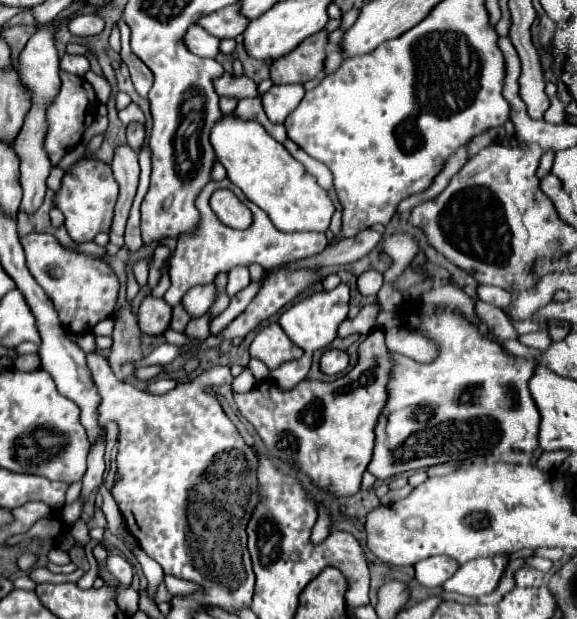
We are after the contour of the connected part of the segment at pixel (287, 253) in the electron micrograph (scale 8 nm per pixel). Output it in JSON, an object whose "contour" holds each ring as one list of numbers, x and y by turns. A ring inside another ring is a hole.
{"contour":[[224,178,220,182,208,182,202,188,202,192,198,194,198,198,196,198,196,208,200,212,198,228,192,234,178,236,176,252,170,258,170,282,172,284,170,284,168,292,164,294,164,300,170,306,180,304,182,302,182,296,190,288,194,288,198,284,212,284,214,278,220,272,228,272,234,266,248,266,248,264,256,262,264,270,270,270,270,268,274,268,278,264,286,264,286,262,292,262,292,260,300,260,300,258,314,256,314,254,322,252,324,246,328,244,324,234,316,234,316,232,292,232,292,234,286,234,286,232,280,232,270,222,270,218,266,216,266,212,262,212,256,204,252,204,250,200,246,200,246,196,242,194,242,190,238,186,234,186,228,178],[216,188,228,188,228,190,232,190,240,198,240,202,246,204,252,210,252,224,246,230,230,228,230,226,222,224,216,218,216,214,212,212,210,204,208,204,210,202,210,196,212,196,212,192]]}

